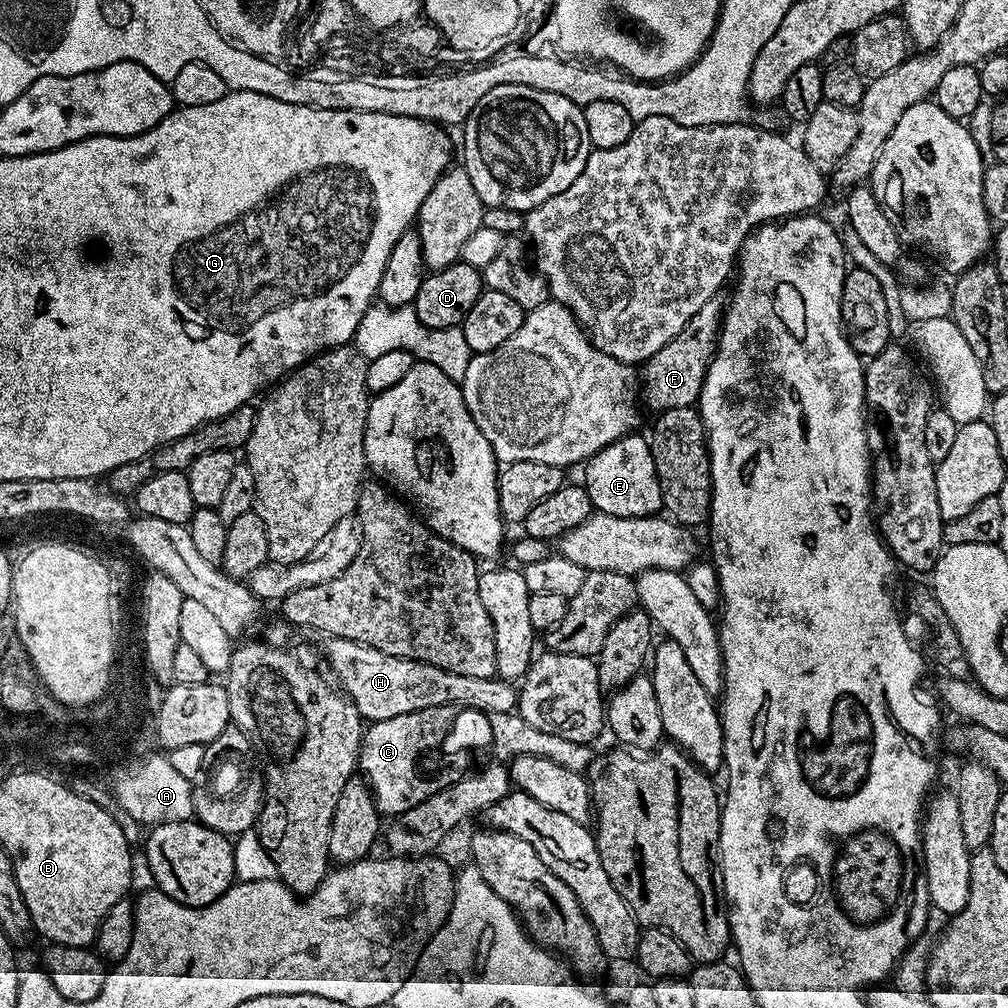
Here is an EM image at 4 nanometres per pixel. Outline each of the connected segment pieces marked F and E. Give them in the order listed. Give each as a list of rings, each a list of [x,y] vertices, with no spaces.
[[[719,295],[710,298],[710,302],[706,302],[706,306],[686,322],[684,329],[643,365],[642,400],[653,408],[653,413],[659,414],[671,408],[691,408],[699,401],[706,370],[716,353],[725,307],[725,301]]]
[[[640,434],[623,436],[610,446],[598,450],[583,465],[583,491],[588,493],[597,513],[616,515],[618,518],[654,516],[662,508],[662,490],[654,470],[652,445]]]

